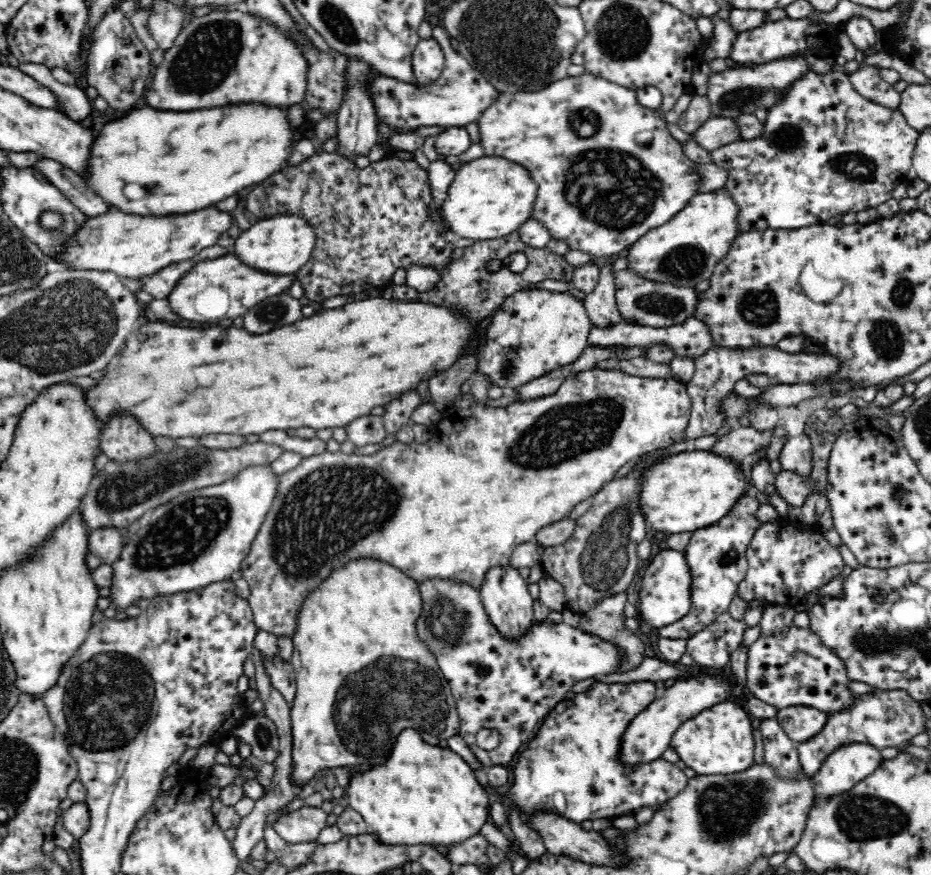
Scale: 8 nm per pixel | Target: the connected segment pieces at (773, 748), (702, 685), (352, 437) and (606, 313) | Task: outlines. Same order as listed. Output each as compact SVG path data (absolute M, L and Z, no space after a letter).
M776 718L761 719L757 725L763 736L764 759L782 777L793 779L800 770L797 743L780 727Z
M724 670L718 675L700 674L686 676L666 688L663 696L655 698L637 717L634 717L622 735L619 761L625 766L635 766L658 760L664 750L670 747L674 731L686 720L695 717L702 710L724 702L730 696L732 686L730 675Z
M364 415L345 427L347 439L356 446L378 444L386 438L387 432L382 416Z
M612 263L600 268L599 281L583 303L593 326L610 328L622 323L622 315L615 301L616 283L614 283Z

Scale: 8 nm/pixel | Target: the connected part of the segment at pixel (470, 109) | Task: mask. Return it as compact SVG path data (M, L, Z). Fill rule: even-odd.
M436 25L432 29L431 38L439 42L445 54L444 70L434 82L430 82L428 86L417 86L382 74L372 76L370 80L370 93L374 97L379 125L386 123L394 134L410 133L419 127L466 127L470 123L477 123L482 112L488 110L498 94L501 94L496 86L472 69L458 51L452 49L450 33L444 26Z

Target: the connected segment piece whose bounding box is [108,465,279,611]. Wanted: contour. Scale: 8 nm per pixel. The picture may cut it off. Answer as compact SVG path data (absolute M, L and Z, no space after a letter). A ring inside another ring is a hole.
M269 465L248 466L235 478L216 486L180 494L176 498L152 509L139 518L140 528L124 544L120 558L113 562L113 578L108 599L111 605L124 611L141 598L154 599L182 591L198 590L222 582L239 570L246 560L266 514L274 502L279 476Z

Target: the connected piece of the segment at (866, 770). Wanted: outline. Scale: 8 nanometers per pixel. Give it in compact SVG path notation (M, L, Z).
M850 743L833 750L812 775L814 798L845 793L881 765L881 750L866 743Z

